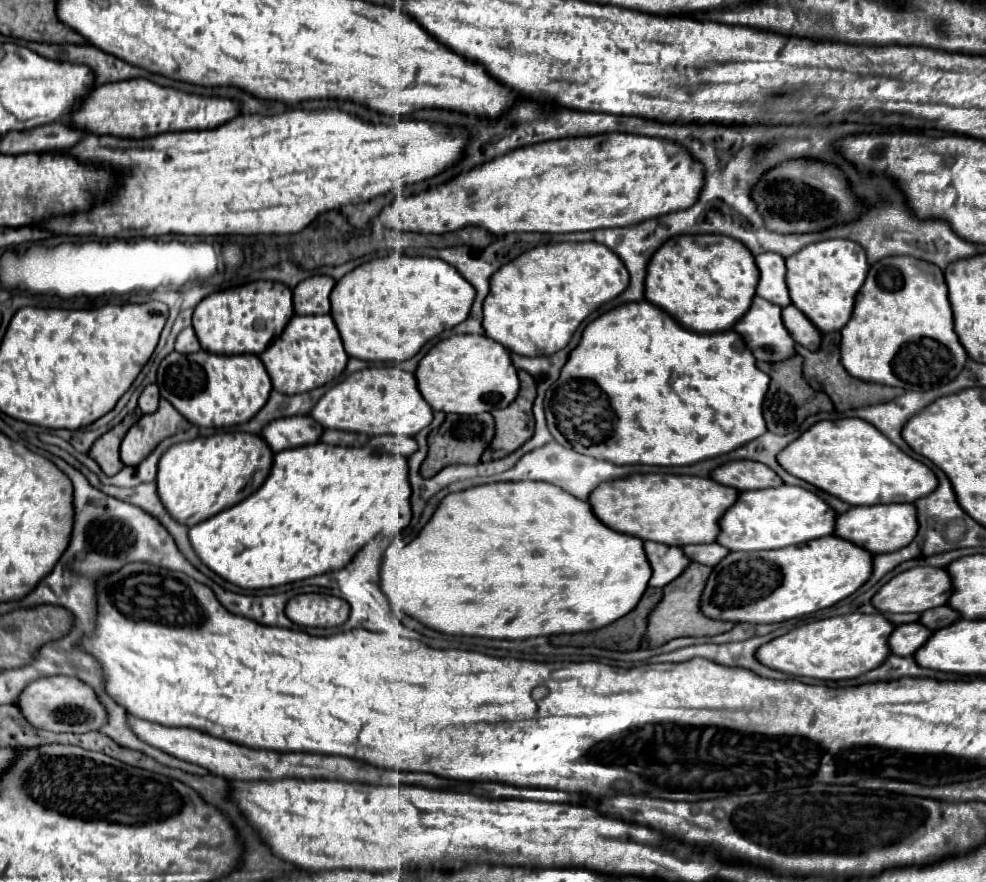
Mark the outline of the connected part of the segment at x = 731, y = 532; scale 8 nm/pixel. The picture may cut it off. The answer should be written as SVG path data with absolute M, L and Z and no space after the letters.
M782 485L776 489L742 491L736 503L722 515L716 541L730 551L782 549L830 535L834 531L834 519L836 513L818 495L802 487Z

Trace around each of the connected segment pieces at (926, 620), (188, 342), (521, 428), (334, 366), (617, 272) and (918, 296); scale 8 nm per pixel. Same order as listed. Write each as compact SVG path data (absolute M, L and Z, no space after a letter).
M942 605L942 607L936 607L936 609L924 611L924 613L920 615L920 623L922 623L924 627L930 627L930 631L936 631L936 629L940 629L940 627L946 627L946 625L954 623L958 617L960 617L960 615L958 615L954 609L950 609L948 605Z
M186 327L178 339L176 339L176 351L180 353L196 353L200 349L200 341L196 339L196 333L192 327Z
M518 371L520 377L520 393L510 407L498 409L492 413L496 421L496 435L488 447L488 459L504 457L524 445L534 433L534 415L532 403L536 397L536 381L526 371Z
M294 315L284 333L260 355L272 385L280 393L306 393L336 379L348 361L340 333L330 315Z
M554 243L538 245L510 263L502 265L490 277L490 293L484 299L482 327L488 337L502 343L508 351L534 357L552 355L564 349L576 327L602 303L618 297L628 287L628 273L624 263L608 247L598 243Z
M900 255L874 263L856 295L854 313L842 329L840 355L852 377L870 383L928 391L954 381L968 355L954 331L942 269Z

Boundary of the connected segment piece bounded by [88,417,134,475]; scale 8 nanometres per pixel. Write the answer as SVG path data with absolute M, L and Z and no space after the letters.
M124 417L116 427L112 427L110 431L106 431L90 449L90 457L100 465L100 469L106 475L116 475L124 463L120 461L118 449L120 449L120 441L124 439L126 431L134 425L134 417Z

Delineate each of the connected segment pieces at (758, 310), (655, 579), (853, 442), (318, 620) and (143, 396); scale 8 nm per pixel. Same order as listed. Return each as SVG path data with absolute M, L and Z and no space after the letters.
M756 295L746 315L734 325L758 361L776 363L794 355L794 341L782 325L780 311L778 305Z
M646 541L644 543L644 551L646 551L648 563L652 567L650 587L664 587L664 585L668 585L690 563L690 559L682 553L680 547L670 547L670 545Z
M856 417L814 423L778 453L778 463L790 475L848 505L914 503L938 485L936 475L924 463L902 453L874 425Z
M296 595L286 603L286 617L302 627L338 627L348 619L350 607L334 595Z
M146 385L144 391L140 393L138 397L138 407L142 413L154 413L158 409L158 399L160 399L160 393L158 393L158 387L156 385Z

